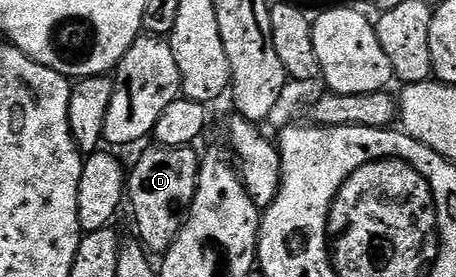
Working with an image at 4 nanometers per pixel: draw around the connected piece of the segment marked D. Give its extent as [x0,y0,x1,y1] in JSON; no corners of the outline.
[125,144,200,255]

